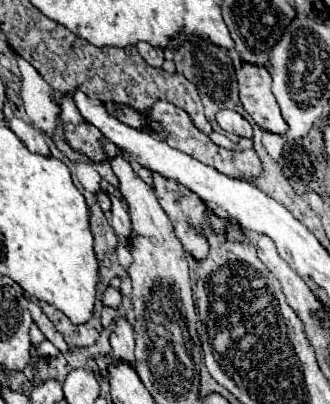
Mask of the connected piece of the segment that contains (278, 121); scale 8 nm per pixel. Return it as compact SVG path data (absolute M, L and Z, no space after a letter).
M241 64L237 68L237 80L243 108L251 114L255 124L261 130L283 136L287 132L287 122L271 92L271 74L263 66Z

